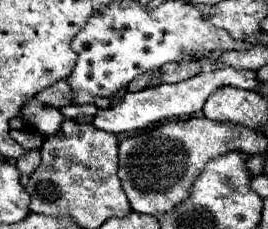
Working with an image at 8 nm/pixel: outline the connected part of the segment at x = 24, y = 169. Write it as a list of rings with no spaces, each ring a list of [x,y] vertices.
[[[31,150],[31,152],[27,152],[25,156],[21,156],[17,160],[17,170],[21,174],[33,174],[35,168],[39,166],[39,162],[41,162],[41,152],[39,150]]]

